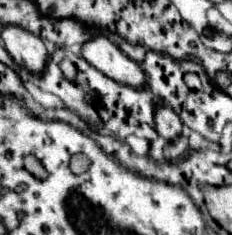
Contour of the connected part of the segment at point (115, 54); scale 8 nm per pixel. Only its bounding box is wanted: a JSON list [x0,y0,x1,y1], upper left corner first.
[82,37,146,89]

